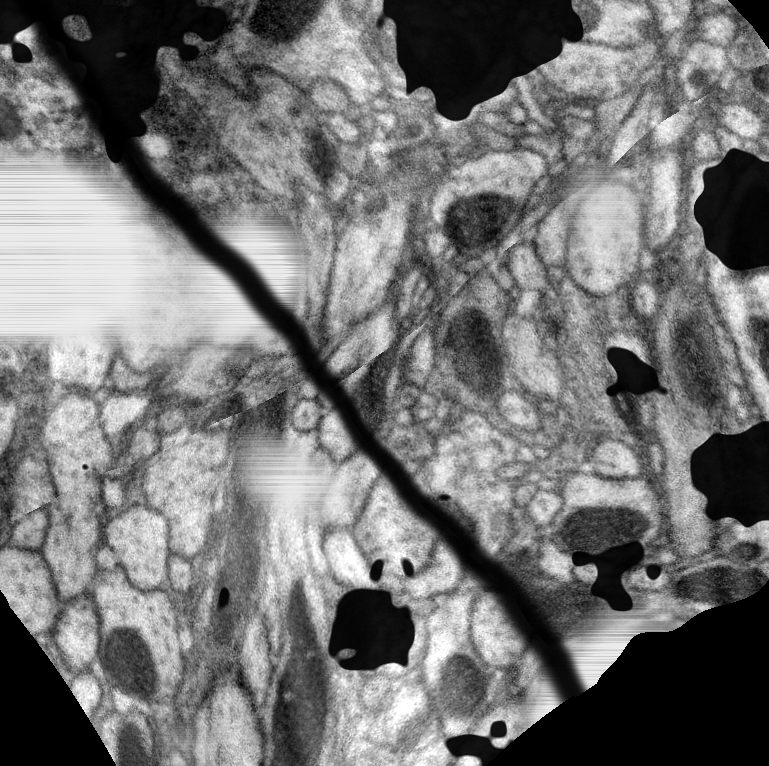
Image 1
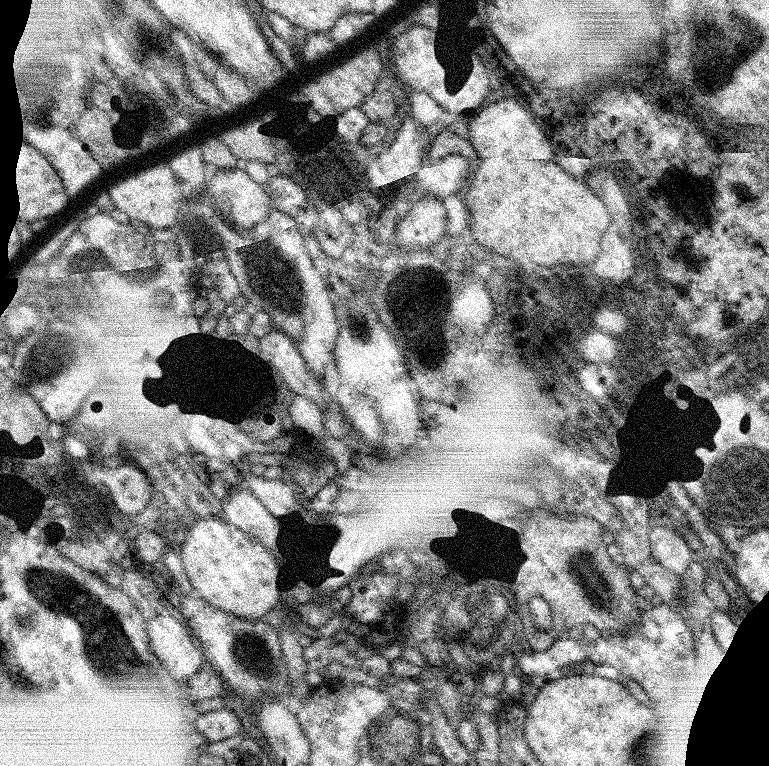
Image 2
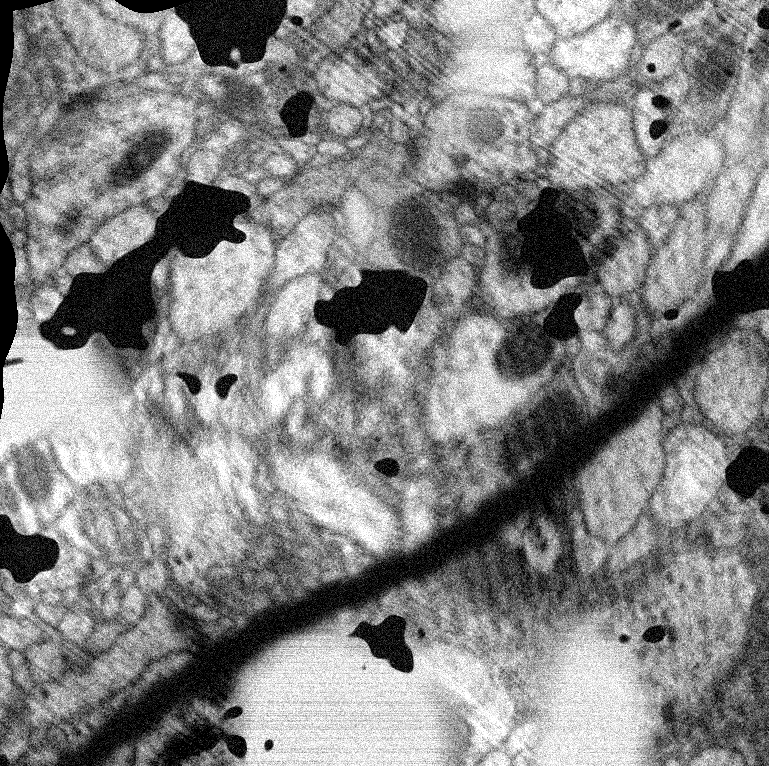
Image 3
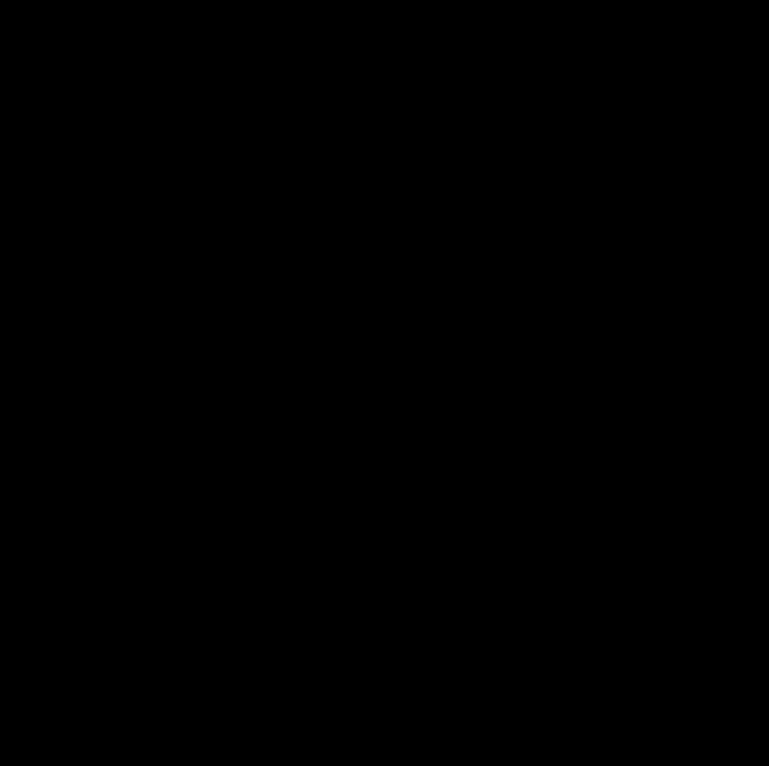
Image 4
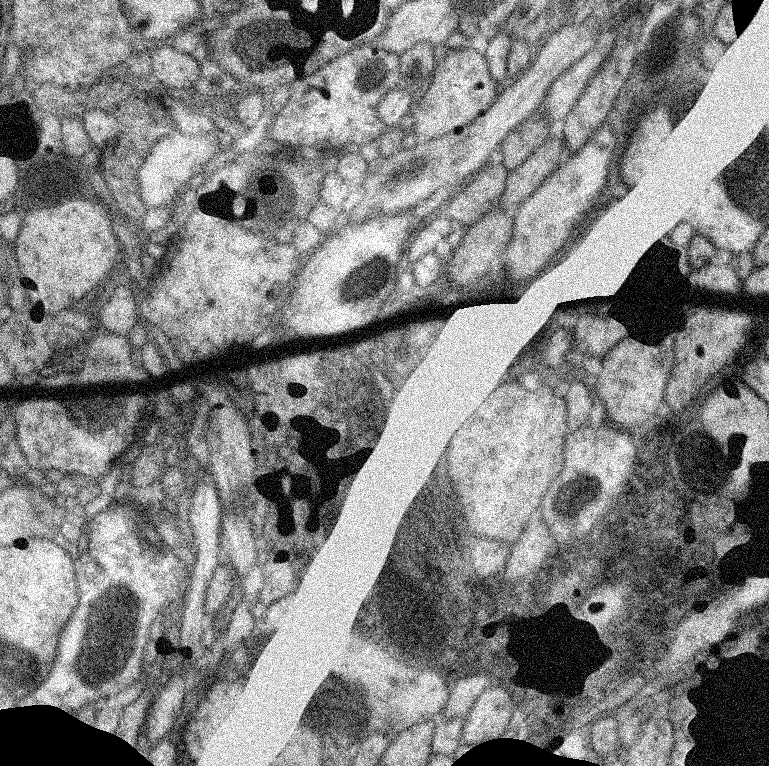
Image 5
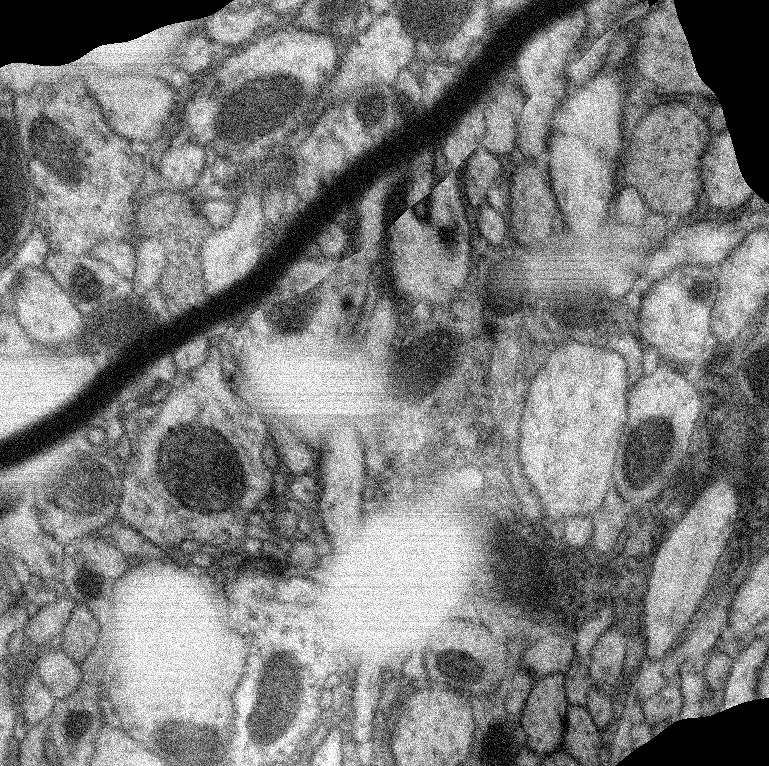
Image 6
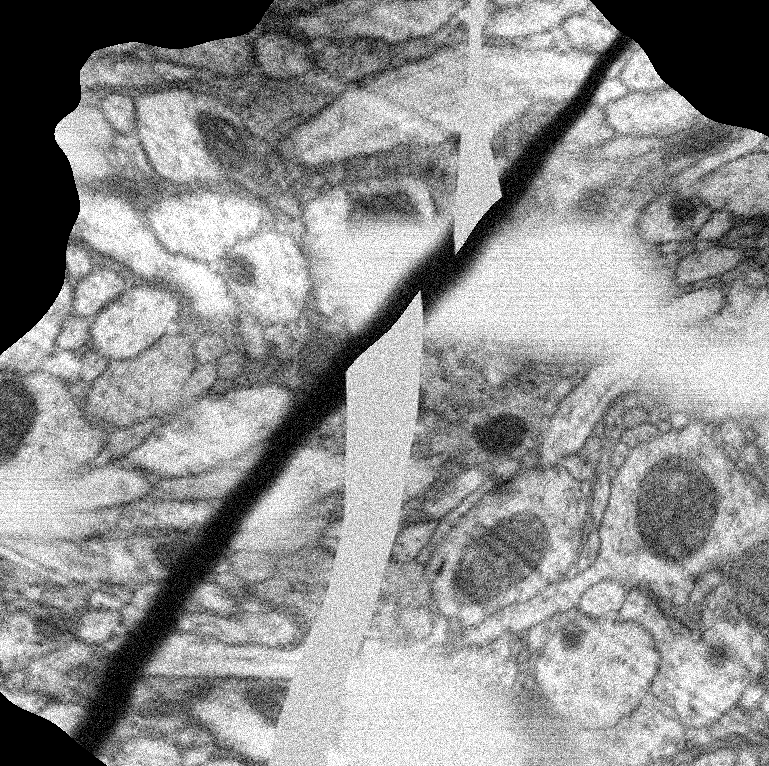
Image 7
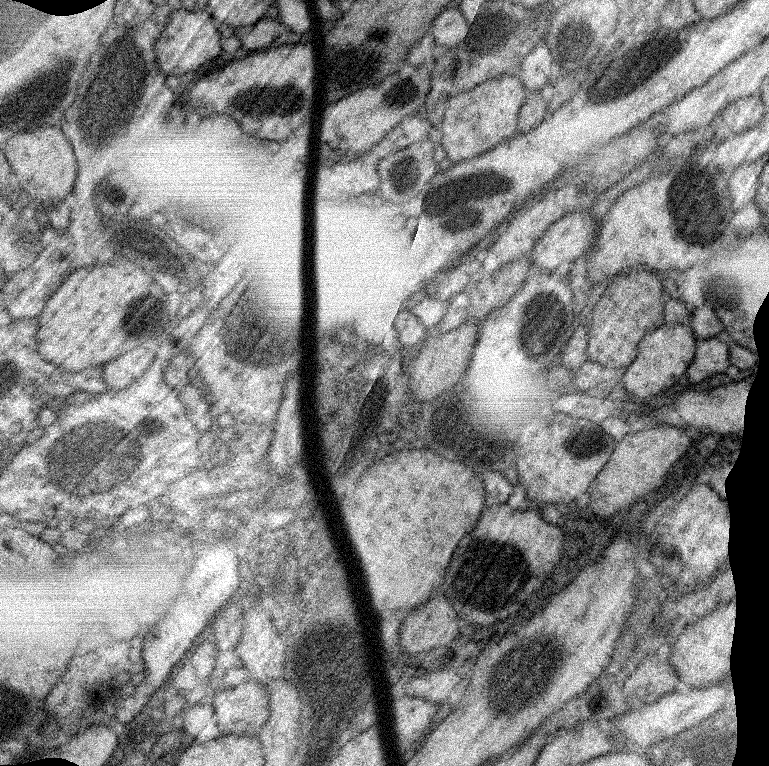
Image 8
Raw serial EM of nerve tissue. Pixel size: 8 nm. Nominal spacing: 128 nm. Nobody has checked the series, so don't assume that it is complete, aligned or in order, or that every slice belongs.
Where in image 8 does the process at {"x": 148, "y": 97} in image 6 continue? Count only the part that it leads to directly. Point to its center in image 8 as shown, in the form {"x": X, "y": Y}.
{"x": 190, "y": 40}

